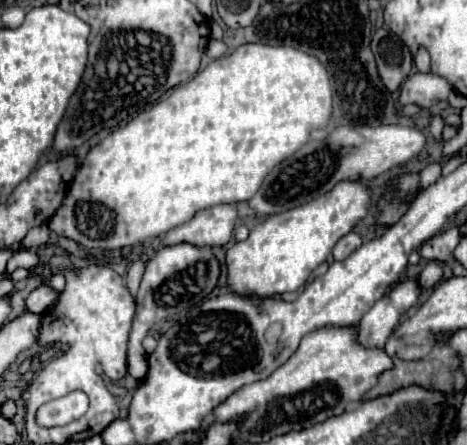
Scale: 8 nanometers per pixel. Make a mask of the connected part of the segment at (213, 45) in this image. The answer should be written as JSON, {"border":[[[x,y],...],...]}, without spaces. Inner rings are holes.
{"border":[[[210,40],[206,54],[208,54],[210,58],[220,58],[220,56],[226,54],[226,50],[228,50],[228,46],[226,46],[222,40]]]}

